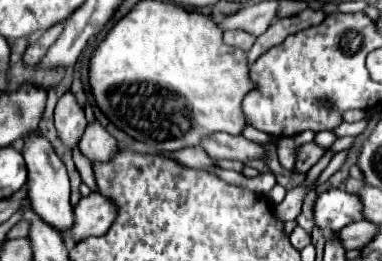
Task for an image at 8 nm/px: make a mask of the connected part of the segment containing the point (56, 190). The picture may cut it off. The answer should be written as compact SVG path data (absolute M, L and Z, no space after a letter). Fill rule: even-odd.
M27 133L21 153L23 153L27 169L29 169L27 191L29 191L29 201L33 205L33 211L45 223L51 223L51 227L57 229L59 233L69 231L69 227L73 227L73 207L69 203L69 177L67 177L65 165L55 155L53 147L49 145L49 141L43 135Z

